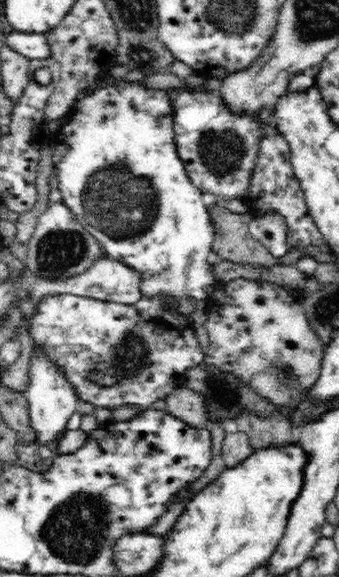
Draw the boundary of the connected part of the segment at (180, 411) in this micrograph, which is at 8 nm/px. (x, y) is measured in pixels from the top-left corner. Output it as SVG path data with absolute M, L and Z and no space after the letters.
M184 385L175 388L167 397L167 408L171 416L183 420L185 424L197 428L209 428L206 404L201 394L191 391Z

